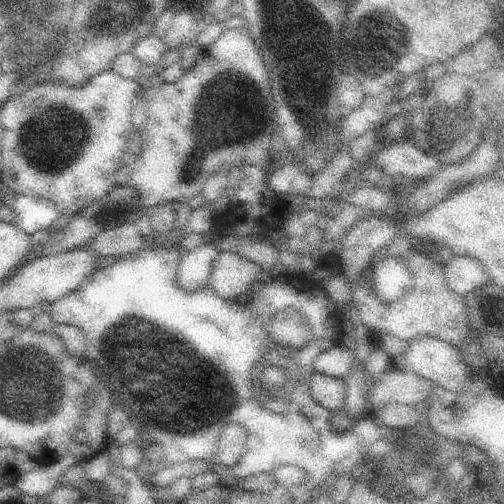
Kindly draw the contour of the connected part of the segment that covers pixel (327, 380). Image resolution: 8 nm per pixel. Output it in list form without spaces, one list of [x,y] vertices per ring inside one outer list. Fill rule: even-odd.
[[[315,372],[309,380],[309,392],[317,404],[321,404],[325,410],[329,410],[333,414],[345,406],[347,384],[345,384],[345,380]]]

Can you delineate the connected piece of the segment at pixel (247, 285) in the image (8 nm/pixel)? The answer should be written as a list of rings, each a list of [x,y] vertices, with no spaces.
[[[219,252],[213,260],[213,268],[211,268],[211,288],[223,296],[225,300],[235,302],[235,296],[245,292],[249,294],[251,290],[255,290],[259,286],[259,280],[263,278],[263,268],[255,262],[249,262],[247,258],[235,256],[233,252]]]

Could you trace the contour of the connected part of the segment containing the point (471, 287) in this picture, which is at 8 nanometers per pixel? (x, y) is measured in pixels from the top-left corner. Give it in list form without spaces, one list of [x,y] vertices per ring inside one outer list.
[[[453,256],[451,262],[443,266],[443,270],[447,286],[461,296],[467,296],[469,292],[475,292],[491,282],[483,264],[469,256]]]

